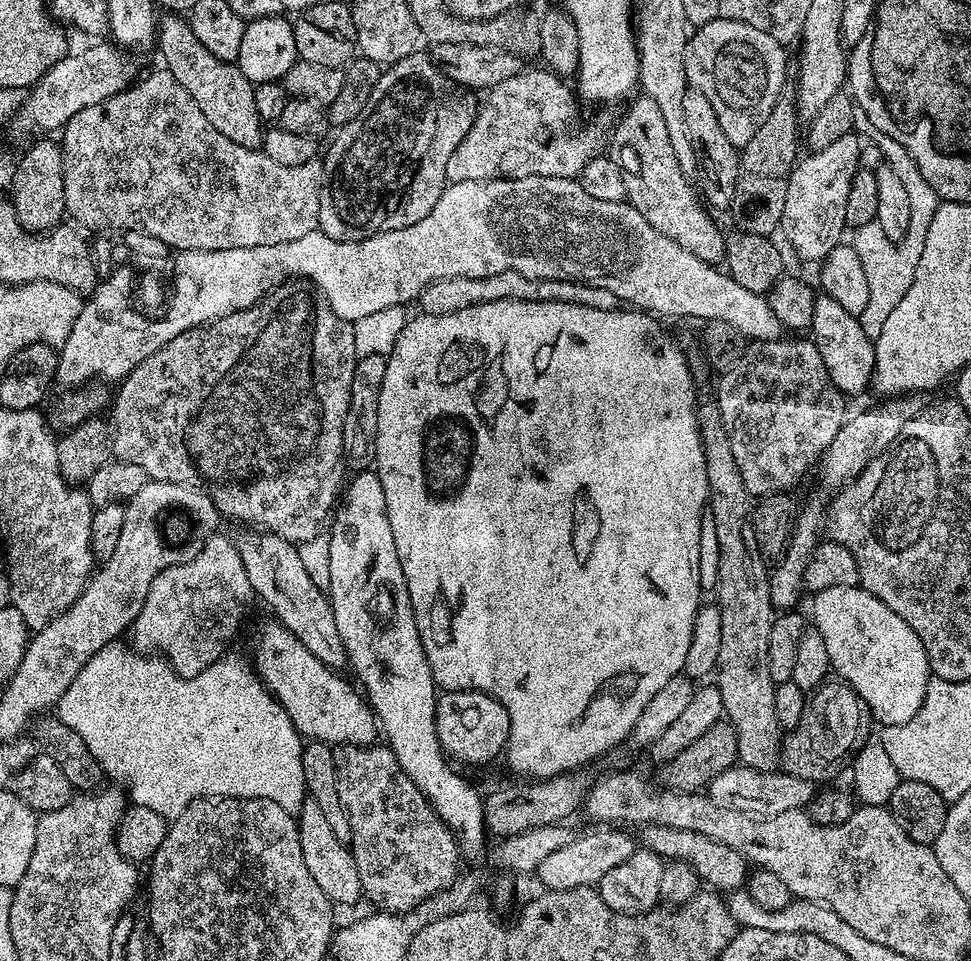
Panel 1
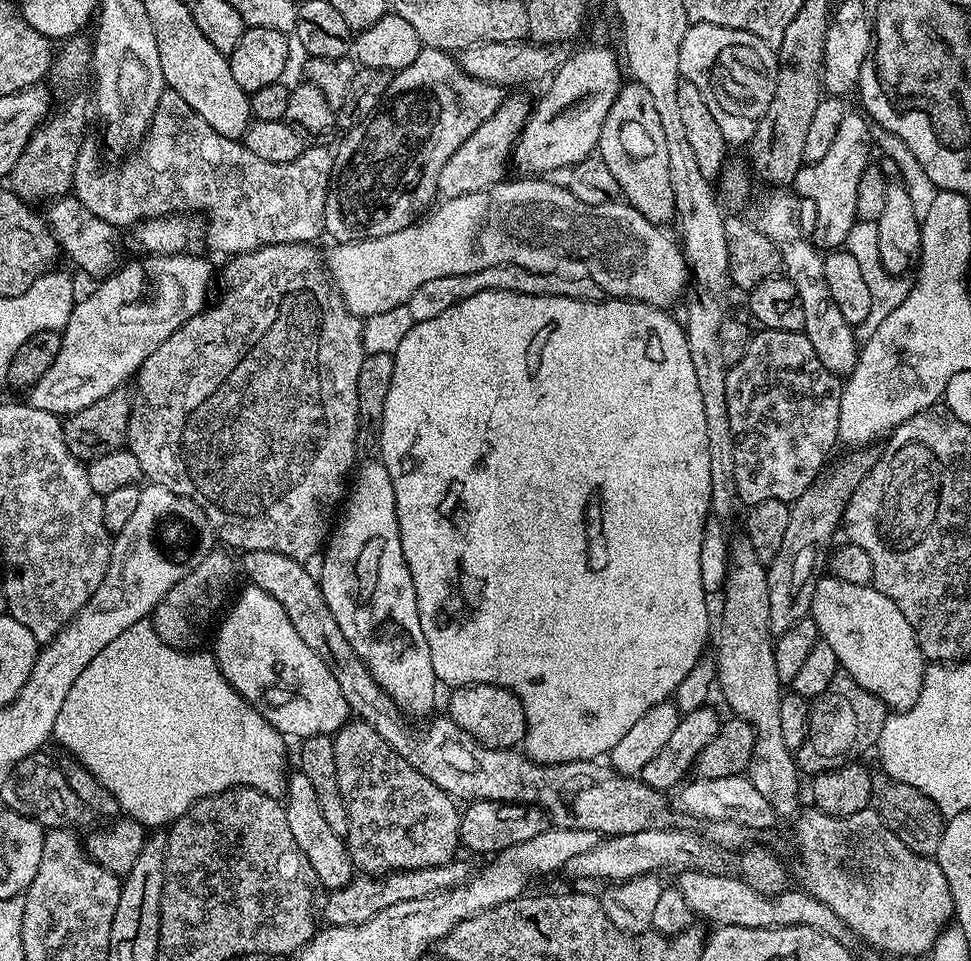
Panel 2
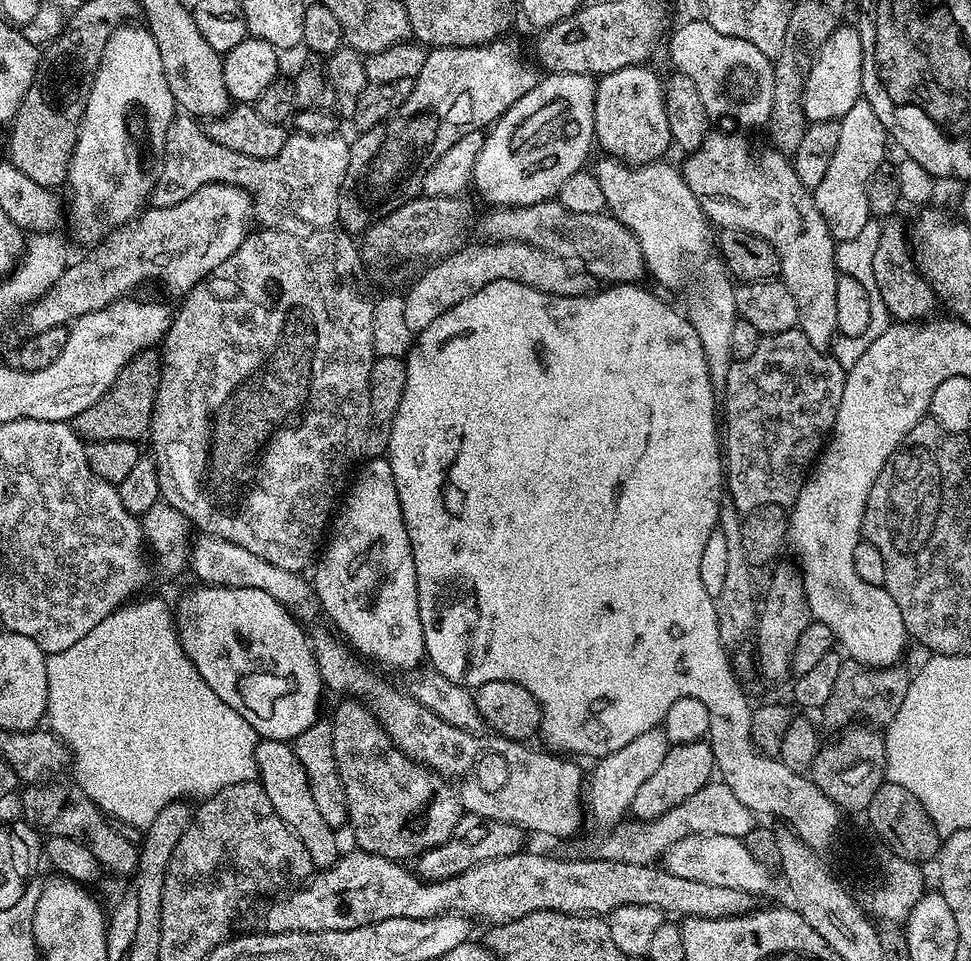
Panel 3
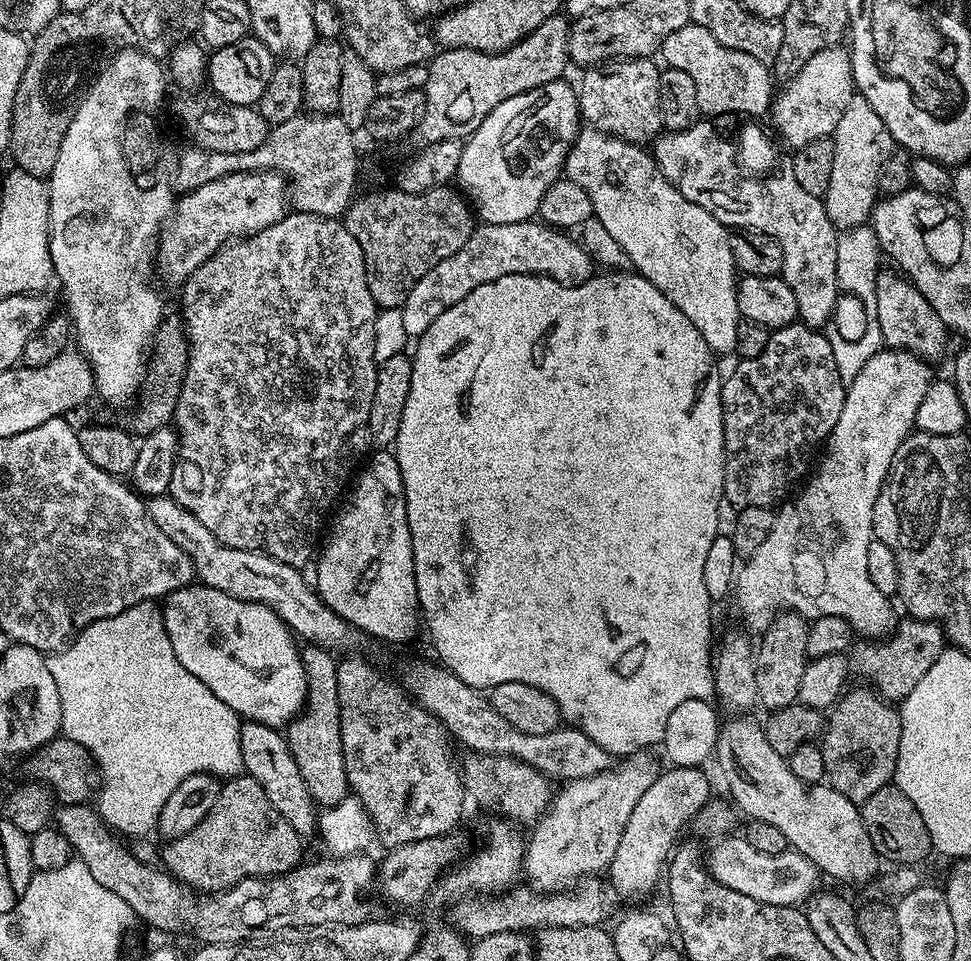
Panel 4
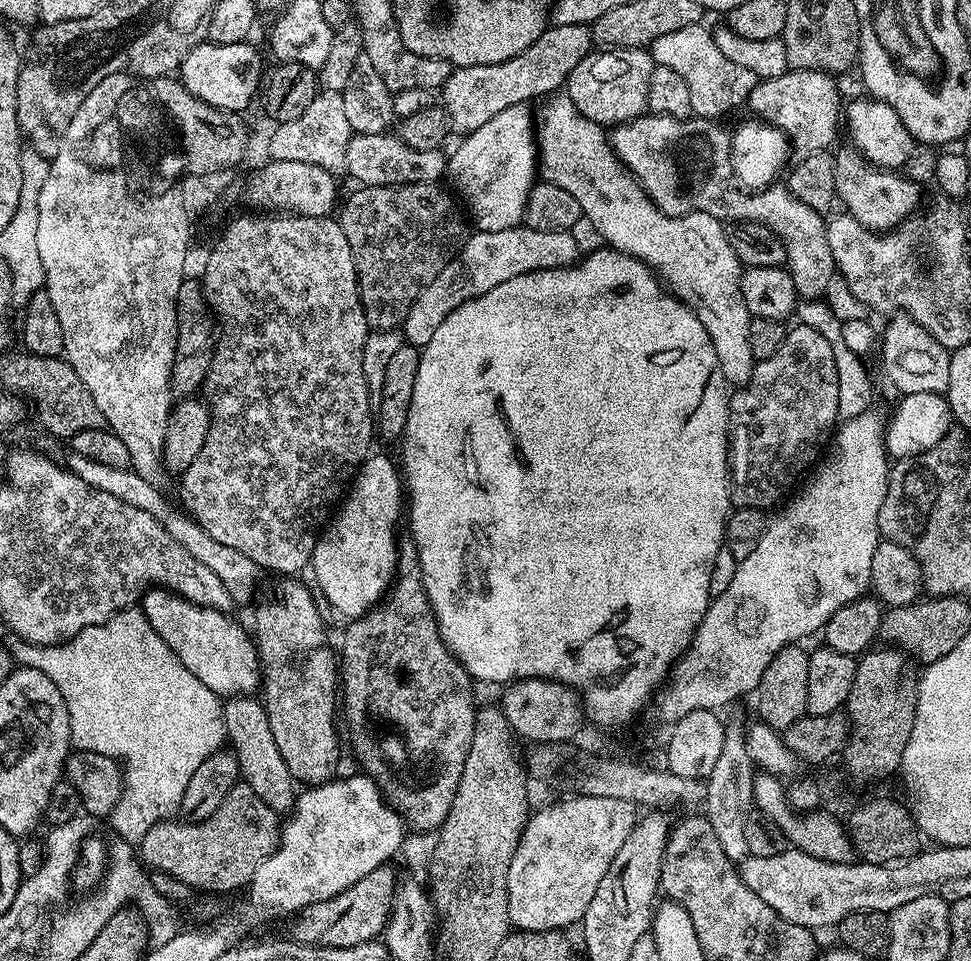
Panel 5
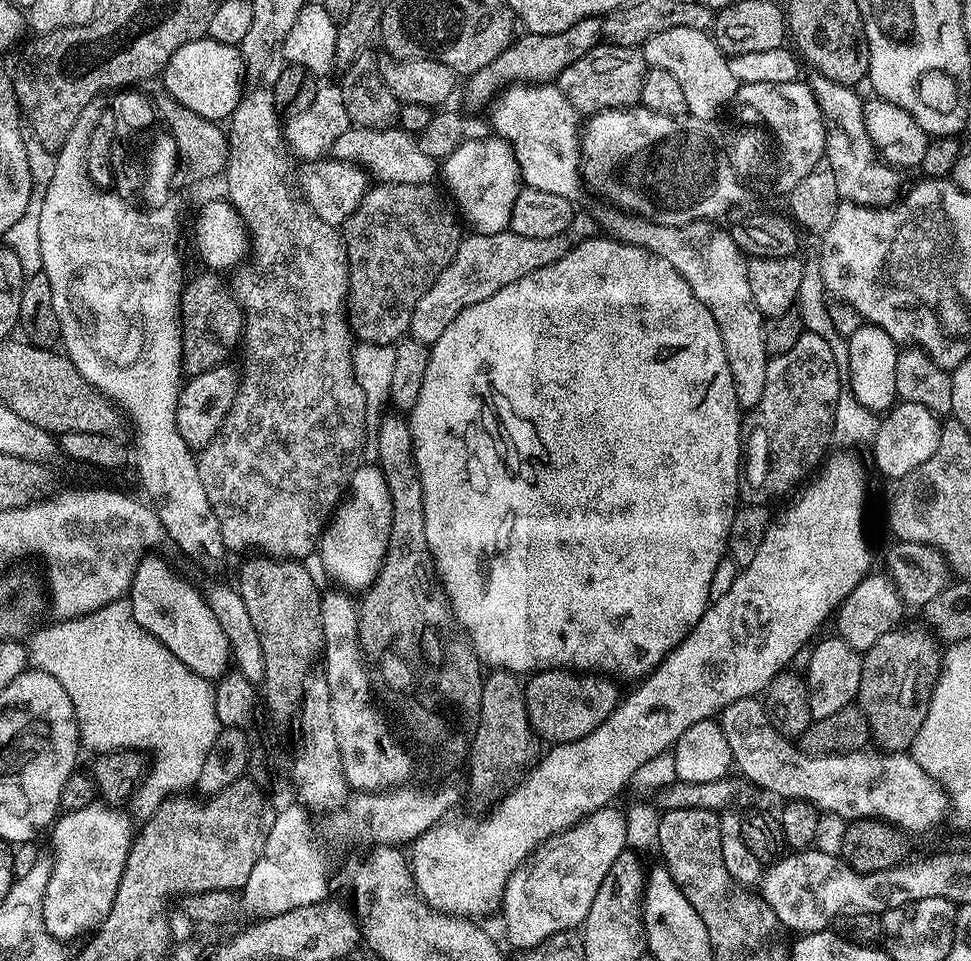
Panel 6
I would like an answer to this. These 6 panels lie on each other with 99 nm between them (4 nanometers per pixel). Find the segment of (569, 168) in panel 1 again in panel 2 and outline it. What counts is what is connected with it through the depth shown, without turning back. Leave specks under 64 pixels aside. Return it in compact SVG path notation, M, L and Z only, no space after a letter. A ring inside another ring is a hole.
M505 95L498 110L494 110L494 114L490 114L490 118L486 118L482 126L478 126L478 130L474 130L474 134L470 134L470 138L466 138L466 142L462 142L454 154L450 154L450 162L442 166L442 174L438 174L439 195L444 198L461 196L501 183L506 176L504 167L510 164L516 141L520 138L524 123L528 121L529 111L530 102L528 104L526 97Z

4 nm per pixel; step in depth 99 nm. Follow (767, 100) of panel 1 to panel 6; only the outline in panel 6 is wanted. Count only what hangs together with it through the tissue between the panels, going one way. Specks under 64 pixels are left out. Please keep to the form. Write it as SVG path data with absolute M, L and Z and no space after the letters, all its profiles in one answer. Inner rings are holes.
M674 26L674 30L662 30L662 34L654 34L642 46L644 62L648 68L661 68L670 70L674 74L675 80L682 86L688 115L699 120L716 120L719 112L731 102L736 96L736 91L742 88L740 80L734 78L734 73L730 70L730 59L715 42L715 39L705 29L691 28L690 26Z

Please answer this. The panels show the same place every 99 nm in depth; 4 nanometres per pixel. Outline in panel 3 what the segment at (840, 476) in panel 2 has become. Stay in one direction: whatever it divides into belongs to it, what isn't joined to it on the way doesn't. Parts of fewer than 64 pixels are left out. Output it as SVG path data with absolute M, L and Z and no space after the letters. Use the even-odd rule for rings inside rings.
M780 568L776 577L768 584L768 593L763 593L762 607L759 609L754 629L756 640L756 664L760 672L768 680L789 679L794 658L794 646L806 626L813 622L812 611L806 598L804 578L788 568ZM793 572L793 573L792 573Z

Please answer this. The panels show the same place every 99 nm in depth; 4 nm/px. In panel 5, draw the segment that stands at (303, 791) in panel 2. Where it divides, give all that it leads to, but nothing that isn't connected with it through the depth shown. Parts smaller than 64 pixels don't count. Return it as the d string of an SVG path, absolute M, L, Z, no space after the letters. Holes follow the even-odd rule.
M251 695L247 696L233 696L231 698L225 699L223 701L224 706L224 731L226 733L227 743L230 745L230 751L237 758L237 764L240 767L240 776L242 777L243 783L246 783L250 786L250 790L254 790L254 794L258 794L258 798L262 798L262 802L266 802L266 806L270 806L272 809L277 812L277 814L288 814L293 811L296 807L296 797L298 795L298 784L297 781L292 779L290 770L286 770L286 762L282 762L282 753L278 751L278 745L274 743L274 733L270 730L270 718L266 714L263 703L259 699L253 698Z

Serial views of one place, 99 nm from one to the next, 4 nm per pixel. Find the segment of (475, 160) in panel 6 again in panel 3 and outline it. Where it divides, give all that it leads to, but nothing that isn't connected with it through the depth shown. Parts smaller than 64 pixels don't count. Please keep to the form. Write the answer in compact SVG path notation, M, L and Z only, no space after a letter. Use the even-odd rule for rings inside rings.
M562 72L559 74L548 74L543 78L537 79L536 87L532 88L526 94L522 94L522 98L518 98L518 102L514 102L514 106L510 106L502 115L497 118L495 124L487 129L484 136L484 144L480 148L479 154L472 167L471 183L476 184L478 191L484 195L484 200L488 206L498 208L521 208L522 206L530 206L537 204L543 200L551 200L557 195L562 186L562 182L566 182L566 178L570 178L570 174L581 171L585 167L584 159L588 156L588 151L594 148L594 98L596 97L596 80L591 75L583 76L582 74L570 74Z

